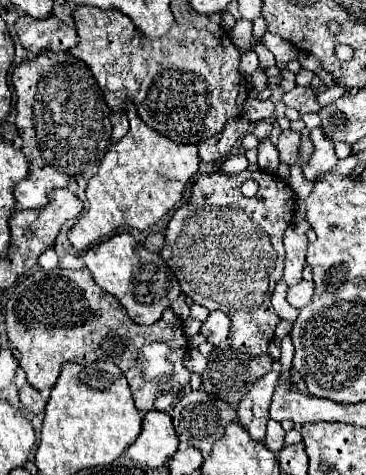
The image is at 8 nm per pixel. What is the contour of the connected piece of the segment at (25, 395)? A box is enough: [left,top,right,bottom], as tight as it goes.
[20,385,46,413]

